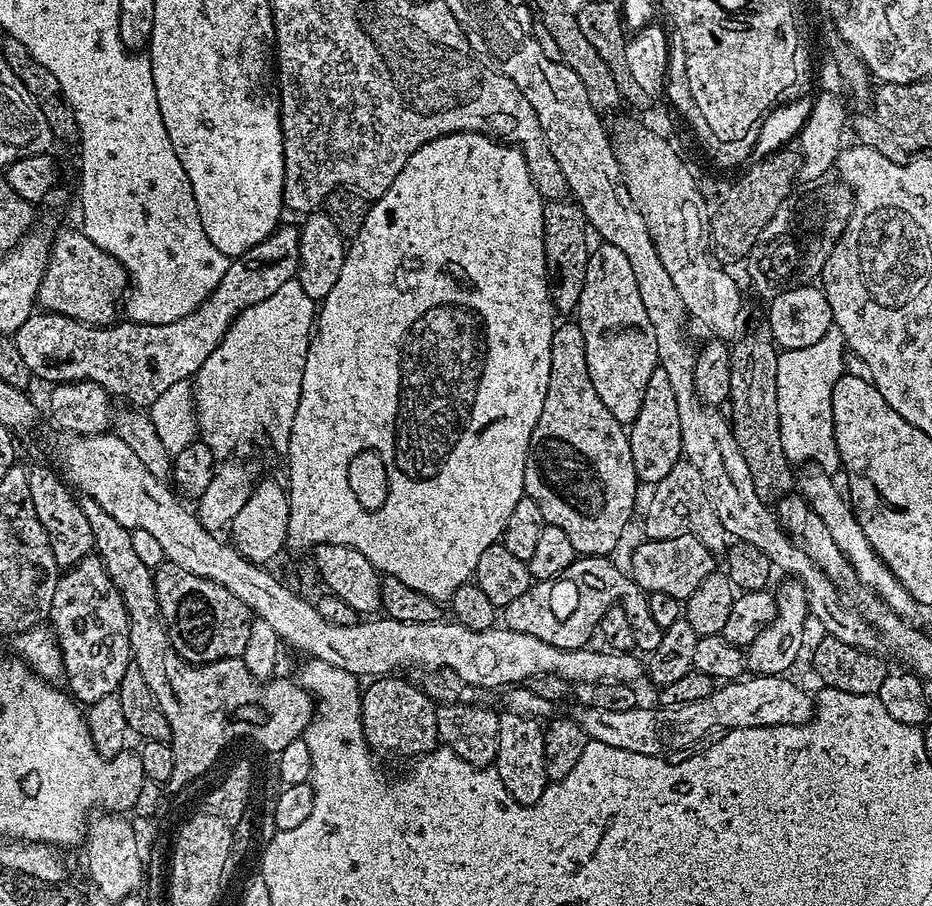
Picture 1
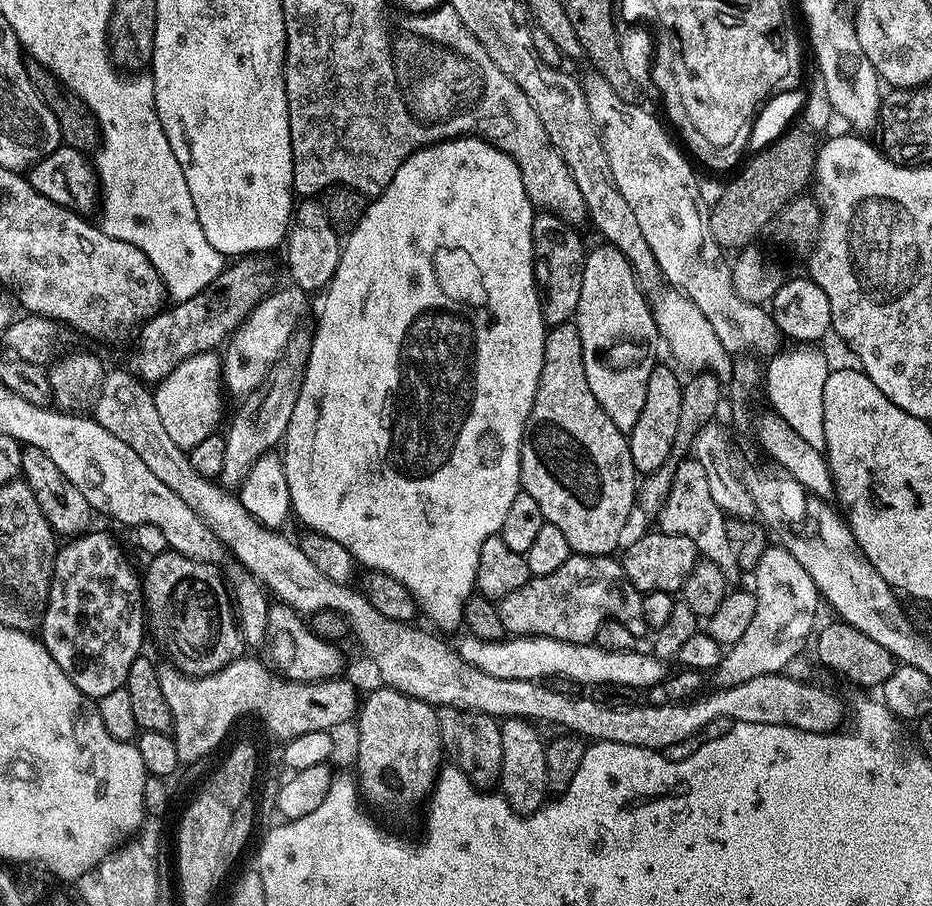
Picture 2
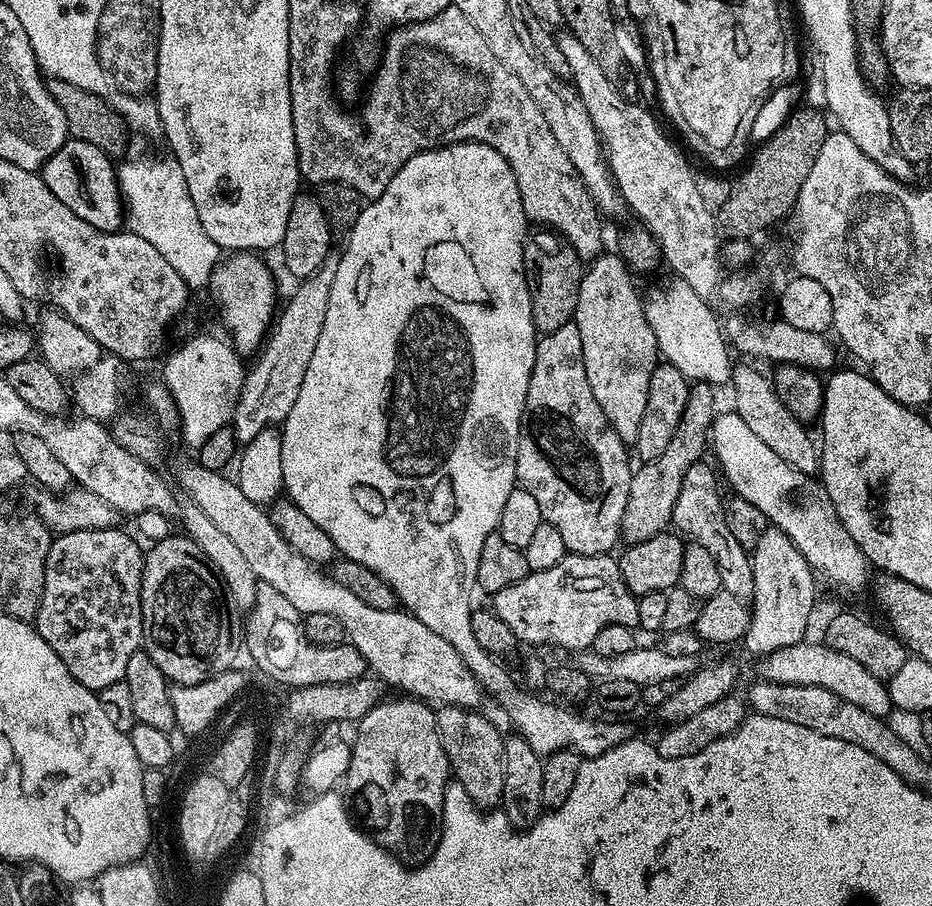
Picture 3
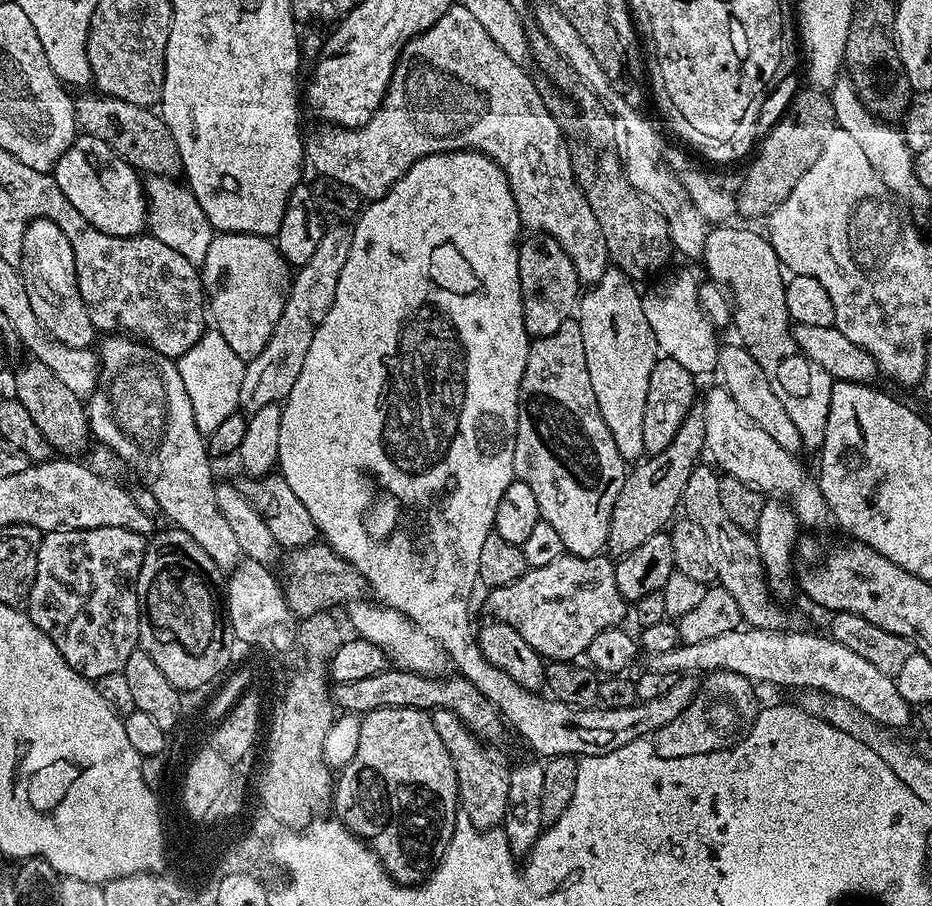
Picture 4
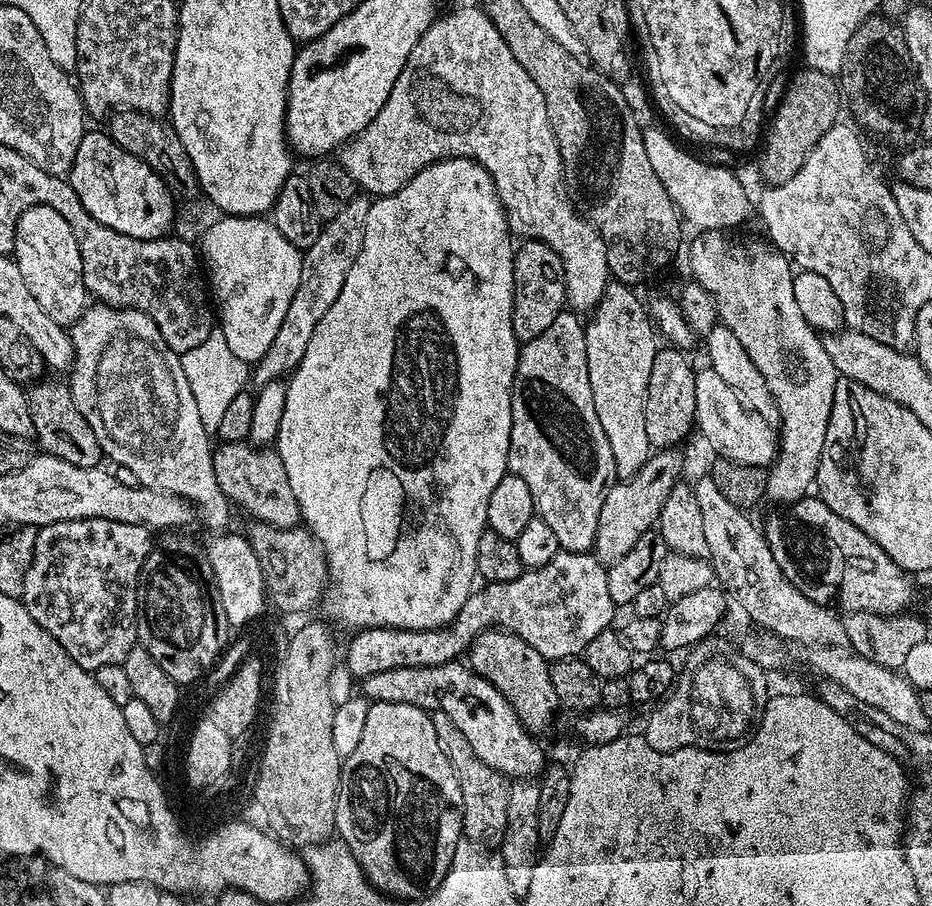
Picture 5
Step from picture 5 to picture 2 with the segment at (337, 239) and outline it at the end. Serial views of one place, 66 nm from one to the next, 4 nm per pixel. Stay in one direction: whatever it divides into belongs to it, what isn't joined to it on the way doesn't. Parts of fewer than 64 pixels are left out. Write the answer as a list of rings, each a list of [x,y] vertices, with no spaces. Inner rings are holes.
[[[297,330],[292,335],[292,343],[289,344],[288,349],[280,355],[276,365],[269,368],[262,391],[255,399],[248,402],[253,402],[253,404],[246,405],[233,418],[228,432],[223,433],[226,442],[226,459],[222,462],[222,470],[218,477],[219,483],[223,487],[229,490],[239,489],[241,482],[244,481],[250,470],[250,466],[254,466],[256,459],[264,452],[275,449],[283,441],[286,426],[290,426],[290,414],[294,414],[294,402],[298,402],[298,394],[304,381],[304,368],[308,364],[311,345],[312,332]]]

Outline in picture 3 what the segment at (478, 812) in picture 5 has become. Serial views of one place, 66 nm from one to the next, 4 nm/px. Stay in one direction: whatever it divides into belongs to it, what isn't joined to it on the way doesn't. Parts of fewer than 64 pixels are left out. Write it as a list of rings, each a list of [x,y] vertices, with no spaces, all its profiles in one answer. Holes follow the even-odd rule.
[[[440,704],[435,709],[438,738],[442,742],[442,750],[446,750],[446,758],[451,775],[455,783],[470,794],[472,803],[481,810],[492,810],[504,799],[502,778],[506,778],[506,762],[504,761],[504,736],[484,716],[479,716],[479,711],[471,708],[460,708],[456,704]]]

